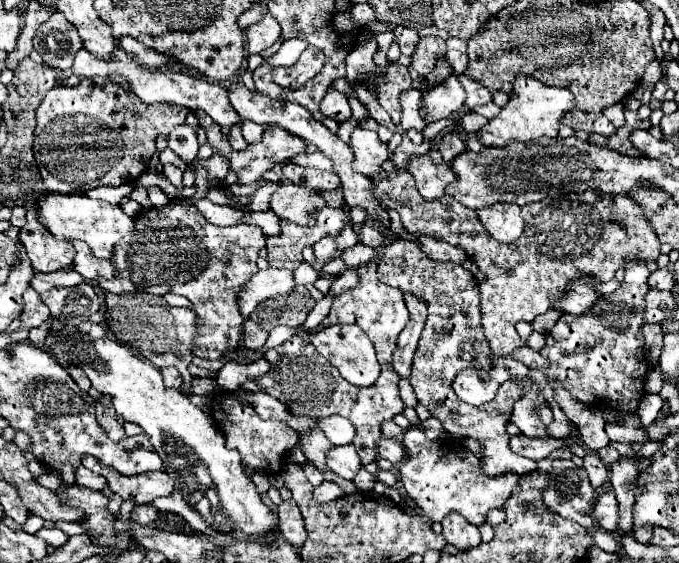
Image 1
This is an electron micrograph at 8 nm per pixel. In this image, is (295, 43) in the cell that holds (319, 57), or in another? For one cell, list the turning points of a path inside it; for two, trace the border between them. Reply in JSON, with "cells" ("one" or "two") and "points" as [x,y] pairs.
{"cells":"two","points":[[273,66],[275,68],[293,66],[293,64],[295,64],[295,62],[299,60],[301,54],[308,48],[309,45]]}

